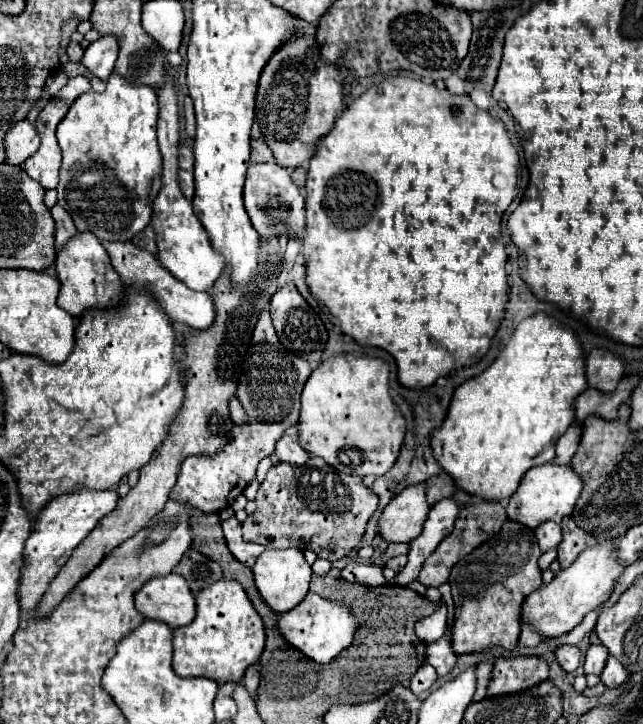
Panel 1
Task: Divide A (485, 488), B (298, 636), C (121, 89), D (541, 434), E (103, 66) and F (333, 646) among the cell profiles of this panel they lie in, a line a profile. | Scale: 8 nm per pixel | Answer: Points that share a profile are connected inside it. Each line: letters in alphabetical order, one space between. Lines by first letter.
A D
B F
C
E

